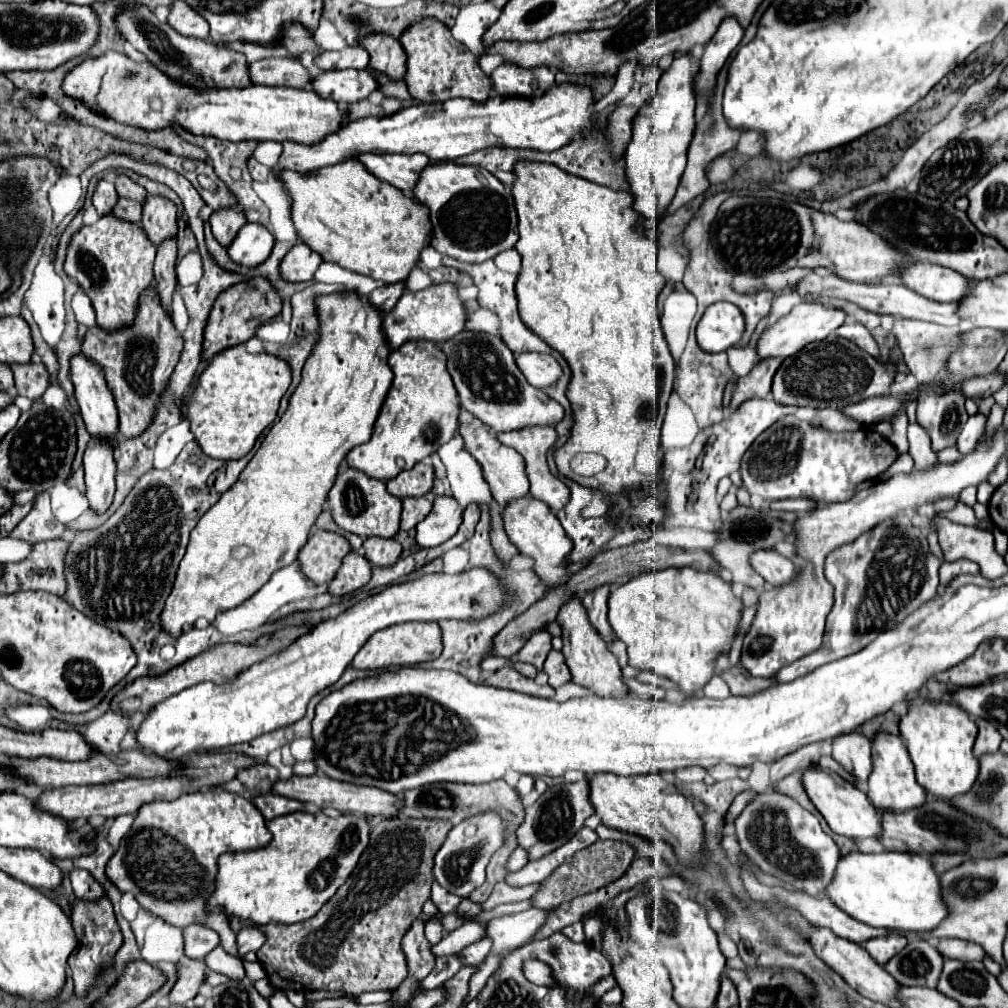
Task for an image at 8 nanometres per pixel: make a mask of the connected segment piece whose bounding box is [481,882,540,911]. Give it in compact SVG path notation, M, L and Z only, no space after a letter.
M499 882L494 886L489 898L481 904L482 909L483 911L489 911L500 904L529 899L538 890L539 886L540 884L531 884L514 888L505 882Z

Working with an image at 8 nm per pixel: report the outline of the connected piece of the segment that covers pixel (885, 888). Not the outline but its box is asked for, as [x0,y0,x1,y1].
[826,851,948,931]

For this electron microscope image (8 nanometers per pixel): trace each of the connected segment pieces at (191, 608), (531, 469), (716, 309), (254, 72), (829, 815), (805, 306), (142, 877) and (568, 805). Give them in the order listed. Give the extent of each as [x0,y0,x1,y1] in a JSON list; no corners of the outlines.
[[160,289,392,635],[498,427,570,513],[696,303,744,353],[248,57,310,89],[802,769,882,839],[756,303,846,359],[106,787,272,958],[518,779,594,859]]

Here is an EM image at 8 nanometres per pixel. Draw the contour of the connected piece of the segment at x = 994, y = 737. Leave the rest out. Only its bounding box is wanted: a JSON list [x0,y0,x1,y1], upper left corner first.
[974,719,1002,757]

